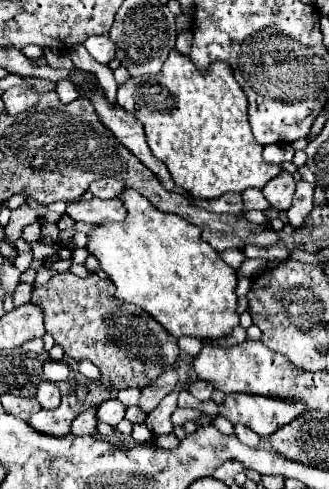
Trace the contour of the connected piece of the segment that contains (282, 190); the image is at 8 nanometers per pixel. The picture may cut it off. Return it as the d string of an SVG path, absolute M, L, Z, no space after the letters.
M283 171L275 179L271 179L271 183L263 189L263 193L265 193L265 197L269 199L269 203L275 209L287 211L291 207L291 197L295 193L295 179L293 179L293 175Z

